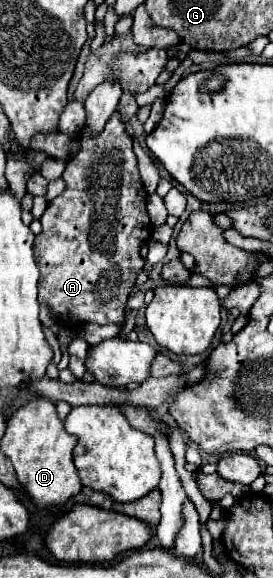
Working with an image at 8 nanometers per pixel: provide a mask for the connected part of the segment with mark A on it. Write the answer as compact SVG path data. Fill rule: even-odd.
M115 112L107 120L103 132L95 136L91 136L91 132L83 128L79 134L79 144L79 152L67 162L67 168L63 172L67 188L49 204L49 208L41 216L43 232L35 236L33 252L35 262L41 270L39 302L55 310L65 326L67 320L73 326L81 326L87 322L115 324L123 322L125 302L131 294L131 288L135 286L139 270L145 264L139 250L151 238L153 232L153 226L145 210L147 192L139 178L133 140L127 134L125 122L121 120L119 112Z

